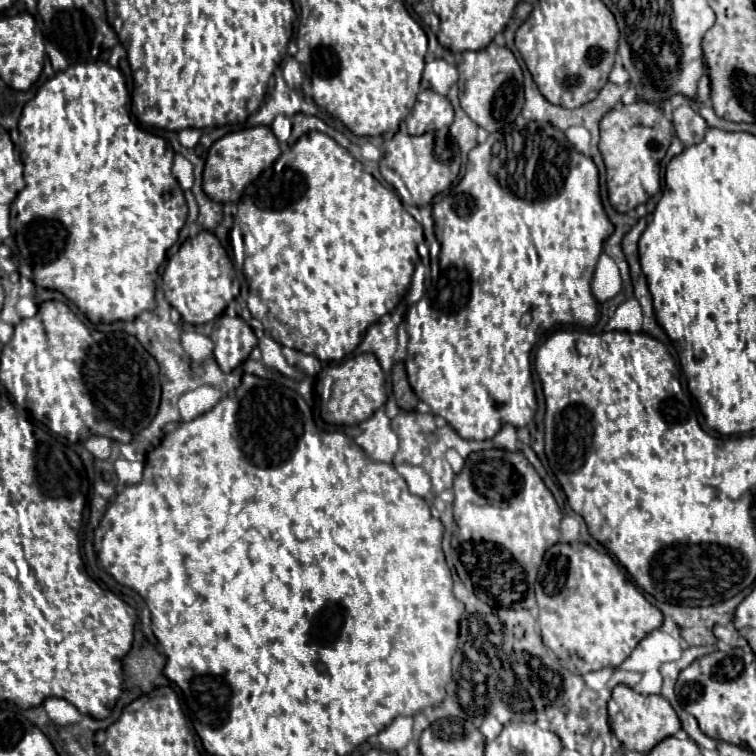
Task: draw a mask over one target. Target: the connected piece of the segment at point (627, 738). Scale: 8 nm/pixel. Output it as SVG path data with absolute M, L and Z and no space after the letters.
M616 685L612 689L612 697L608 701L608 725L616 739L624 745L628 751L638 751L646 755L656 743L660 743L666 737L672 737L680 731L678 715L674 713L672 705L662 695L640 695L630 687Z

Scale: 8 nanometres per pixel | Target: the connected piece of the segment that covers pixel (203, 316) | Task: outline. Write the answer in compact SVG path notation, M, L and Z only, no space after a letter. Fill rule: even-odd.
M200 231L196 237L186 239L178 253L168 259L162 279L166 301L182 315L182 321L186 319L190 325L202 325L216 319L240 293L240 283L235 276L232 261L216 235L210 231Z

